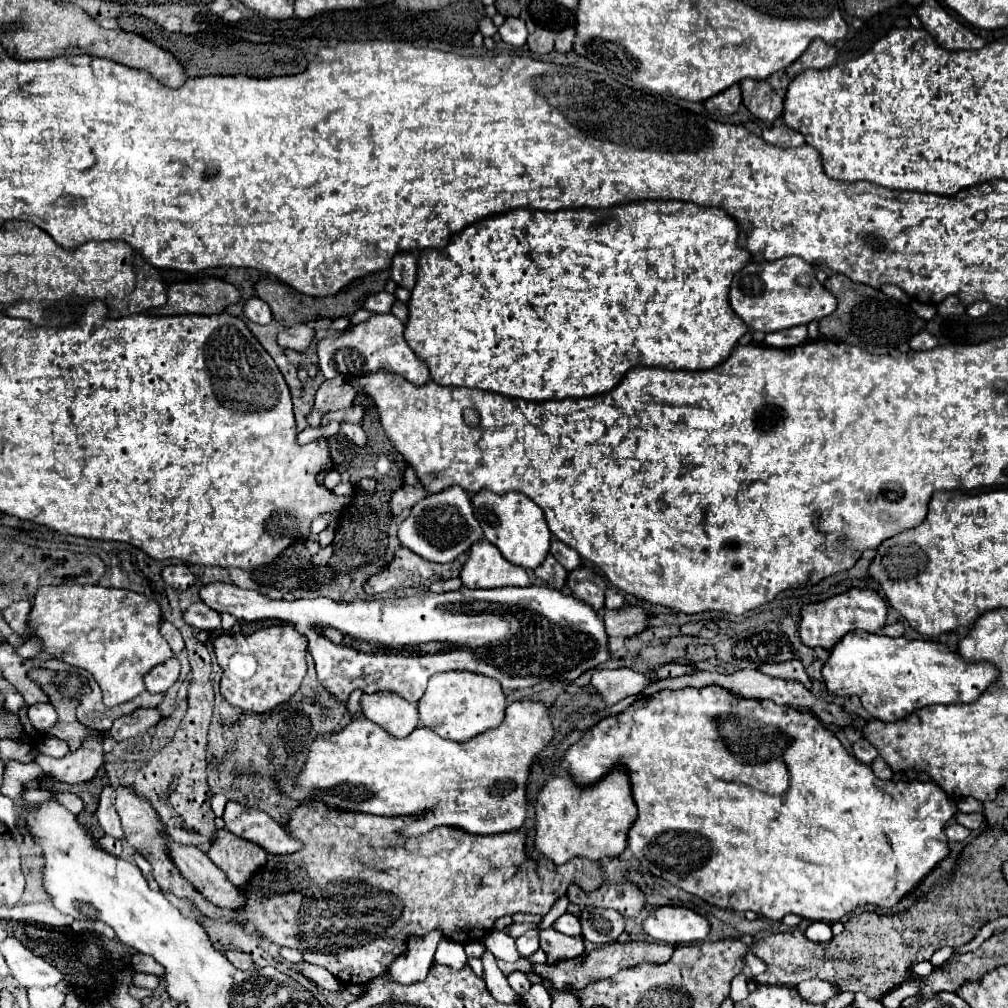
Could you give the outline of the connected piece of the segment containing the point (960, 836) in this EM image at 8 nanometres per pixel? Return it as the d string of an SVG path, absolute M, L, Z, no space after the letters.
M951 822L951 824L947 826L945 834L947 834L947 838L949 838L949 840L955 840L955 842L965 842L965 840L967 840L967 836L971 834L971 830L967 830L967 828L965 828L965 826L961 826L961 824Z

